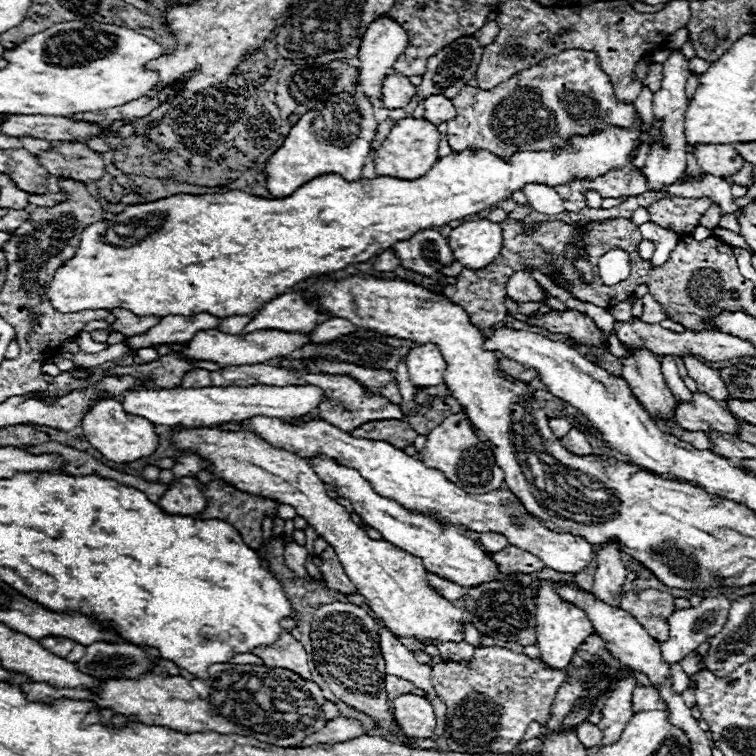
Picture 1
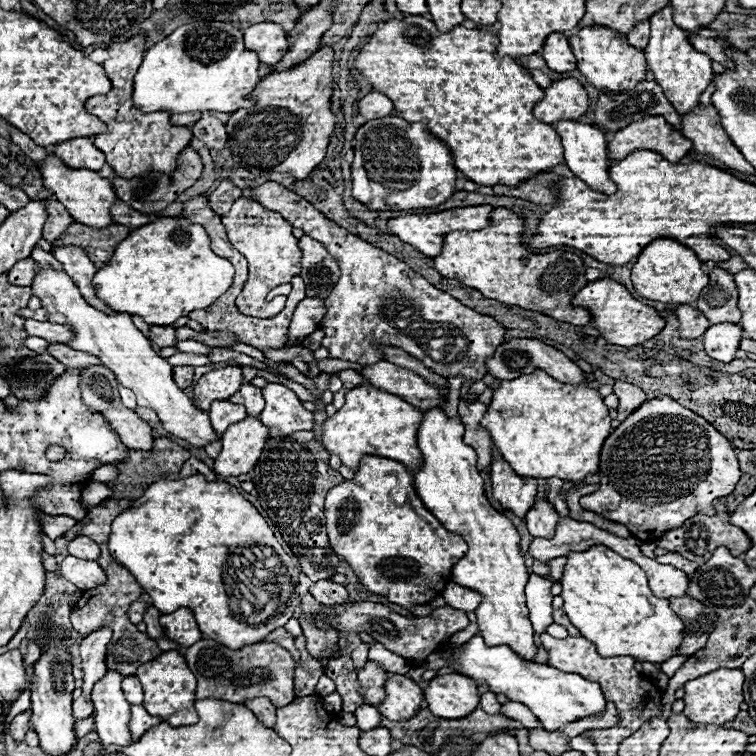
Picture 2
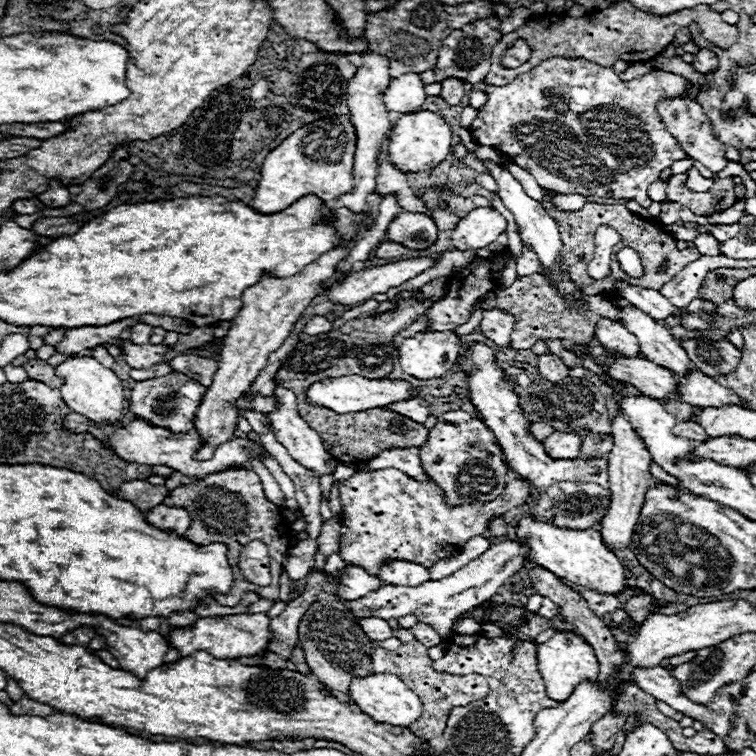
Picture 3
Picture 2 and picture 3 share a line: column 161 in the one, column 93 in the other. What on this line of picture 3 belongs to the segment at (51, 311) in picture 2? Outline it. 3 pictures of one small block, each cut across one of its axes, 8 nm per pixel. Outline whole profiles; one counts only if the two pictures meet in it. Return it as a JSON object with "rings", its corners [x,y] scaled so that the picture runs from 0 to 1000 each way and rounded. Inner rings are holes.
{"rings":[[[95,471],[77,481],[71,492],[85,503],[79,519],[85,532],[93,537],[98,545],[114,548],[122,558],[143,561],[151,563],[161,553],[164,542],[164,513],[159,508],[159,500],[140,484],[135,484],[127,474],[122,471]]]}

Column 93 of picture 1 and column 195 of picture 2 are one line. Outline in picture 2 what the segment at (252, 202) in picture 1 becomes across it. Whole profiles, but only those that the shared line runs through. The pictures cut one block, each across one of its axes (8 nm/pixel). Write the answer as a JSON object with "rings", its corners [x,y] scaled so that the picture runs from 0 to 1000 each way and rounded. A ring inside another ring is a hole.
{"rings":[[[209,288],[164,315],[146,347],[124,362],[122,378],[148,410],[185,418],[198,431],[222,431],[235,421],[278,405],[310,368],[310,352],[278,331],[278,315],[267,299],[228,288]]]}

